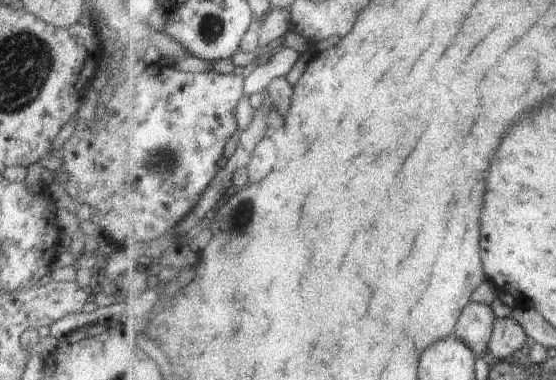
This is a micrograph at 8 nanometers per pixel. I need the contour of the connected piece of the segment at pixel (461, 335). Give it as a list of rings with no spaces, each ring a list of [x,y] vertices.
[[[473,302],[457,324],[455,335],[474,351],[478,361],[490,355],[496,319],[492,306]]]

